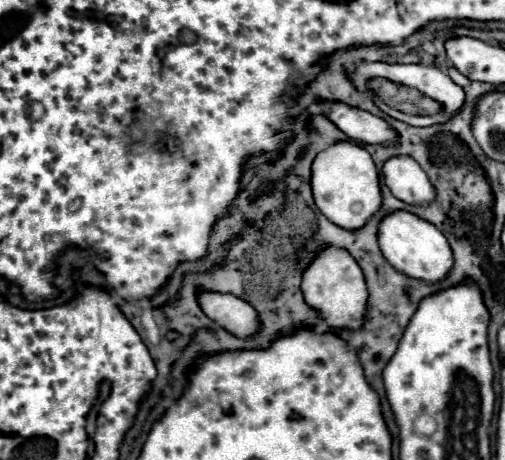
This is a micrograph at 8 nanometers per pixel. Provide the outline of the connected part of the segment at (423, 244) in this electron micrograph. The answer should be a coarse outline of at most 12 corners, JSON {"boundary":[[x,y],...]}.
{"boundary":[[394,210],[378,224],[378,246],[400,272],[428,282],[452,268],[444,234]]}

